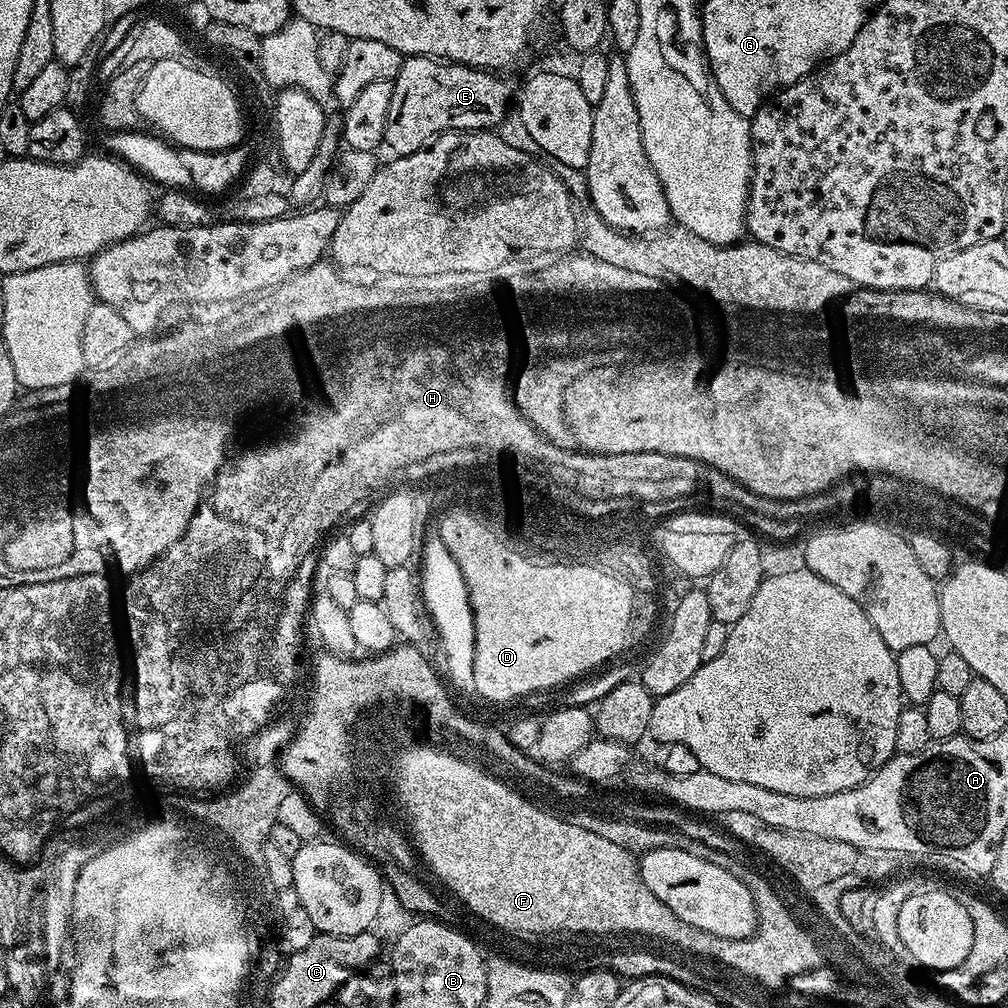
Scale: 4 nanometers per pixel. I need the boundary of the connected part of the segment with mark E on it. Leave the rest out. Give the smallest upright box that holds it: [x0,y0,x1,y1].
[384,56,514,157]

